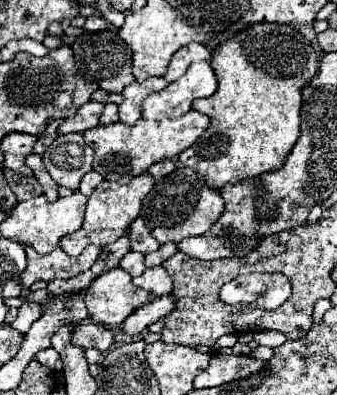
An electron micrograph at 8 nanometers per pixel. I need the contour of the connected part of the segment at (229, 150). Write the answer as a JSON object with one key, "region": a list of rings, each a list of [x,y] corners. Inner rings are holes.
{"region":[[[252,23],[220,43],[218,49],[212,49],[210,65],[218,77],[218,89],[208,99],[196,99],[192,103],[194,111],[210,117],[210,127],[202,133],[196,145],[182,151],[178,159],[186,167],[192,167],[214,189],[220,189],[224,183],[238,183],[242,179],[260,177],[266,171],[276,171],[300,135],[302,87],[318,71],[318,55],[314,47],[292,25]]]}

